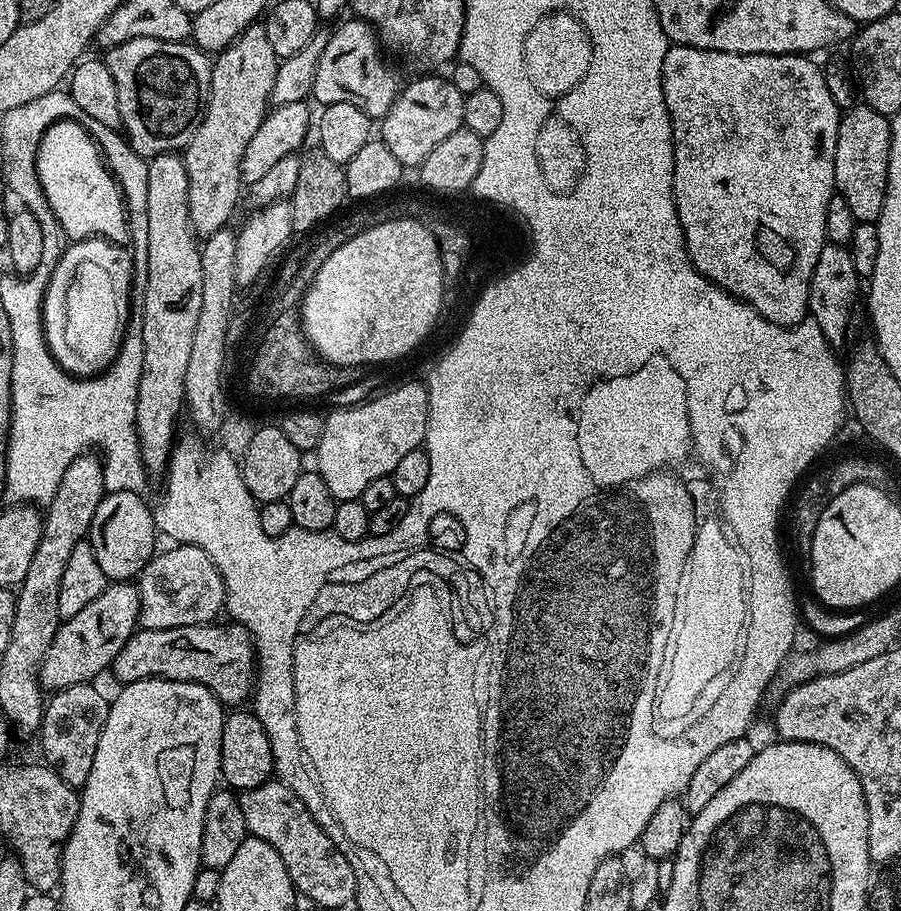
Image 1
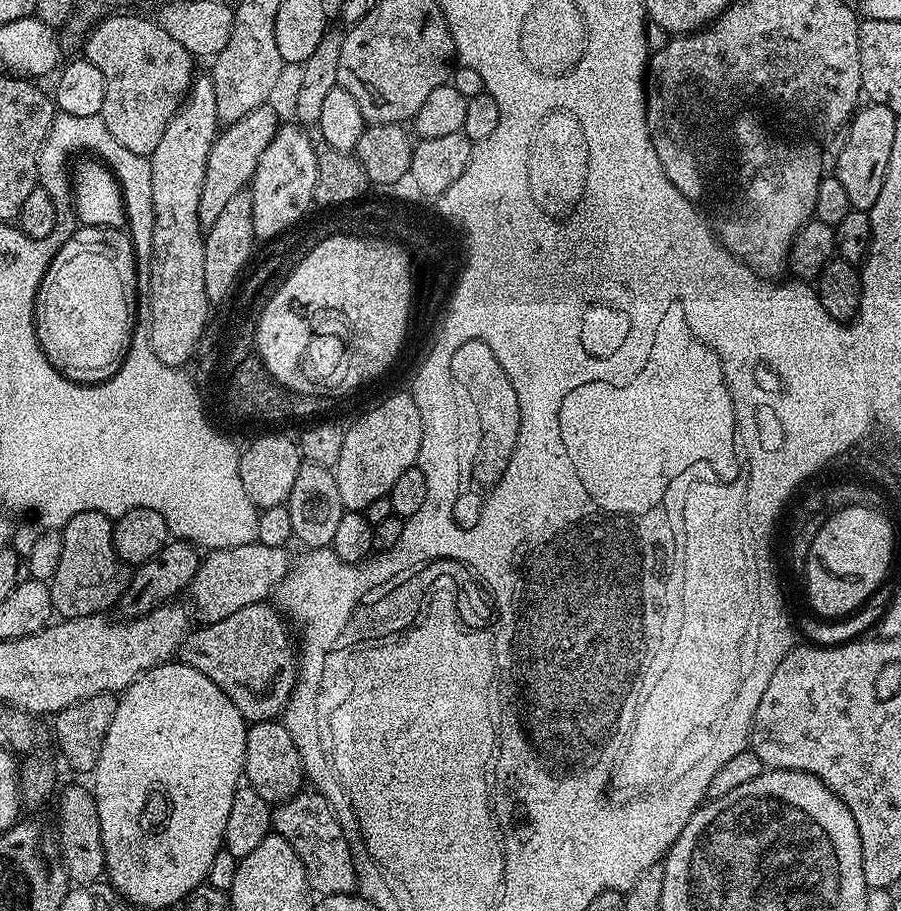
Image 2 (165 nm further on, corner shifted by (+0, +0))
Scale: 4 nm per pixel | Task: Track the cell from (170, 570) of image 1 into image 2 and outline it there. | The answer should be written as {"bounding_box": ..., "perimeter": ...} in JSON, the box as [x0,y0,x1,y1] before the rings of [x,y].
{"bounding_box":[190,542,289,624],"perimeter":[[[259,542],[237,548],[217,548],[203,557],[190,585],[192,600],[204,624],[230,618],[234,610],[267,601],[275,593],[289,570],[289,553],[283,548],[262,546]]]}

